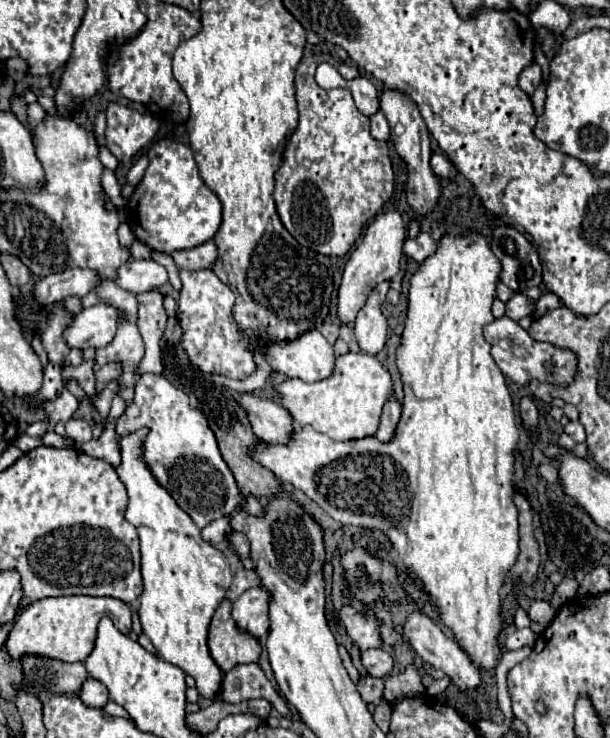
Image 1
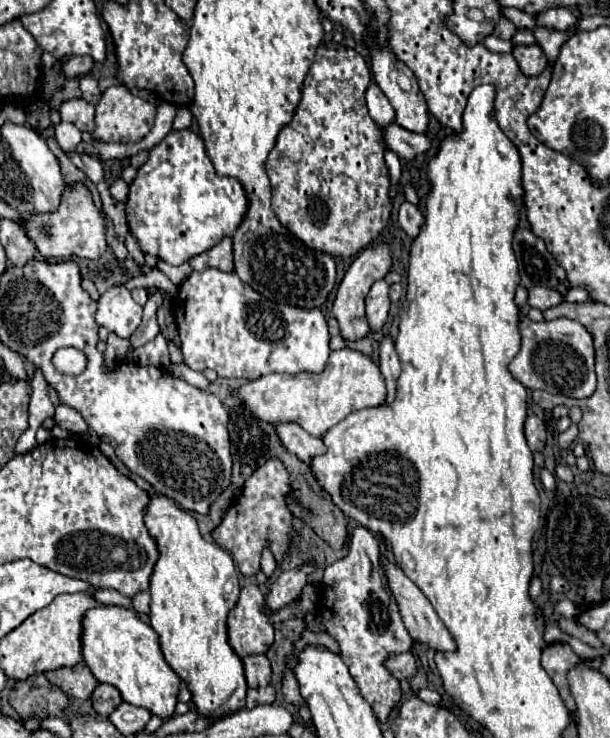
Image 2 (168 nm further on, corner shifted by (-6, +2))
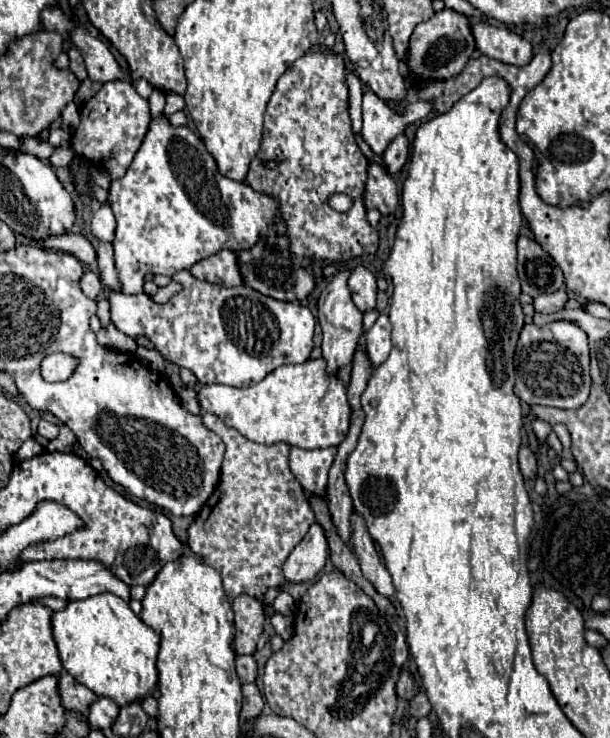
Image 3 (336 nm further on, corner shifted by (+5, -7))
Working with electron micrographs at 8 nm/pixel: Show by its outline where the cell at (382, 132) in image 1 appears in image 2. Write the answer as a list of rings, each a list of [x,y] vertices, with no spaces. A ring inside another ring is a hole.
[[[395,122],[385,128],[385,142],[389,144],[389,148],[399,158],[407,158],[407,160],[411,160],[413,156],[423,154],[423,152],[427,152],[431,148],[431,140],[427,136],[407,132],[405,128],[401,128]]]

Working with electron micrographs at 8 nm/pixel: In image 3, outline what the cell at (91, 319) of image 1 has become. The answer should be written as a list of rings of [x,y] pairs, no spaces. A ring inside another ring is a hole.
[[[188,270],[175,273],[172,279],[182,285],[182,291],[170,297],[168,303],[156,303],[146,293],[124,295],[110,291],[112,321],[130,337],[146,335],[166,361],[190,369],[200,383],[220,381],[246,387],[262,381],[280,365],[310,359],[316,318],[308,307],[264,297],[248,285],[222,287],[200,281]]]

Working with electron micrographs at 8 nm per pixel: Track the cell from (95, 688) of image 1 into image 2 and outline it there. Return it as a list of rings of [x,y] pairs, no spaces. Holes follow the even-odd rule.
[[[99,684],[95,688],[95,692],[91,694],[91,702],[93,702],[93,708],[99,716],[109,716],[123,700],[121,700],[121,694],[115,686]]]

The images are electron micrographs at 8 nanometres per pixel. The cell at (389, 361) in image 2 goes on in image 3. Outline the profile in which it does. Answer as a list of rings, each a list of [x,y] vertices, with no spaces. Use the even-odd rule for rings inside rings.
[[[380,313],[380,317],[372,325],[372,329],[366,333],[366,351],[368,351],[370,361],[372,361],[374,367],[384,363],[390,349],[392,349],[390,331],[392,331],[392,323],[390,323],[388,315]]]

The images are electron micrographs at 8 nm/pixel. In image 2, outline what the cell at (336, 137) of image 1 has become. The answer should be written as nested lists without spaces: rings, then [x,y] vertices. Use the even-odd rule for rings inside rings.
[[[319,46],[303,82],[303,98],[295,110],[293,122],[279,132],[277,144],[267,158],[275,216],[309,248],[331,256],[355,256],[379,236],[391,216],[391,178],[385,164],[387,144],[383,140],[383,130],[371,120],[365,106],[365,90],[369,84],[371,70],[361,54],[353,48],[335,50]]]

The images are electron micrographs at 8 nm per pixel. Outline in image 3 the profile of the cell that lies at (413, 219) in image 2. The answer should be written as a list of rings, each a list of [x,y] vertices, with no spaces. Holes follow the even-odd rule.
[[[370,161],[366,189],[364,189],[362,199],[368,199],[372,207],[376,207],[382,215],[392,213],[398,207],[398,187],[380,163]],[[374,197],[378,197],[378,201]]]

